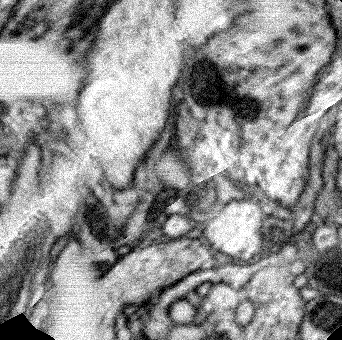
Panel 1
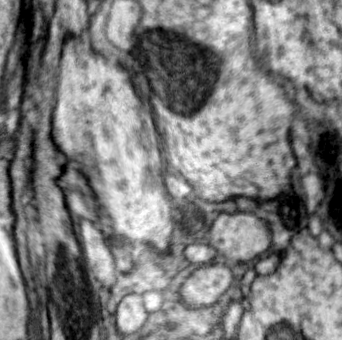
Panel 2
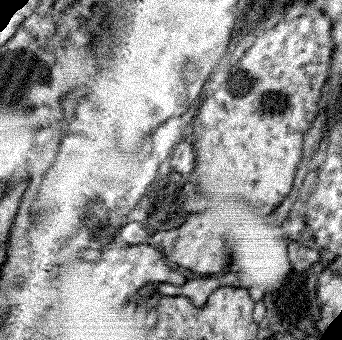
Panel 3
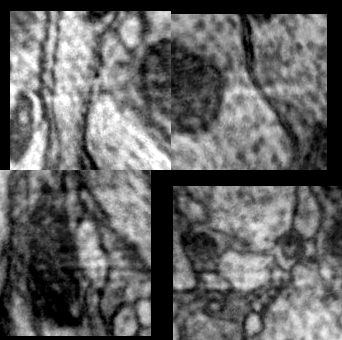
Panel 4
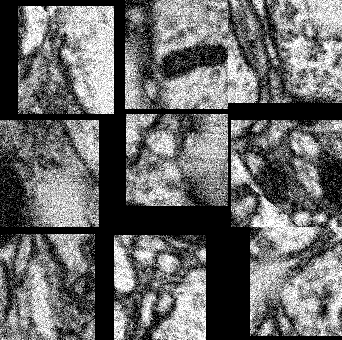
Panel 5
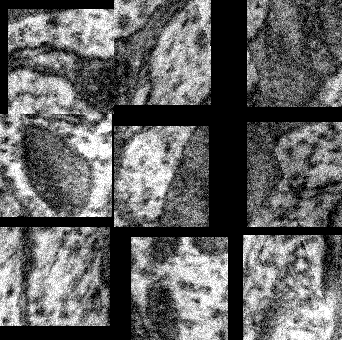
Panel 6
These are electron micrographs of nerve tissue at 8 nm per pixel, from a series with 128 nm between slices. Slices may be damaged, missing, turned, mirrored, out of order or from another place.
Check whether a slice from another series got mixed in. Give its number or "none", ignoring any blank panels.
6

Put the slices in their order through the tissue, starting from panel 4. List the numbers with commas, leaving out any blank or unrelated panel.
4, 2, 1, 3, 5

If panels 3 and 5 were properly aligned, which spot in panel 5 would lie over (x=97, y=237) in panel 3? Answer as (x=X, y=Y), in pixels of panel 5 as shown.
(x=150, y=285)

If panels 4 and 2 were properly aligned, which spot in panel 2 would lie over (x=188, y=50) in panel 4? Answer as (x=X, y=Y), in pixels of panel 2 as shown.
(x=195, y=41)

